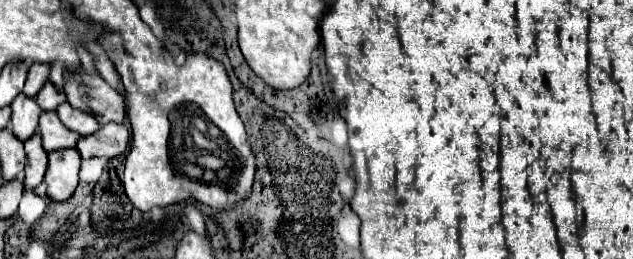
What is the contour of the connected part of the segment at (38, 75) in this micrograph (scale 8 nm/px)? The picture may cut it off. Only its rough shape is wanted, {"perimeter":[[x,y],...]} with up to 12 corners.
{"perimeter":[[31,64],[25,96],[33,96],[49,78],[49,64]]}

